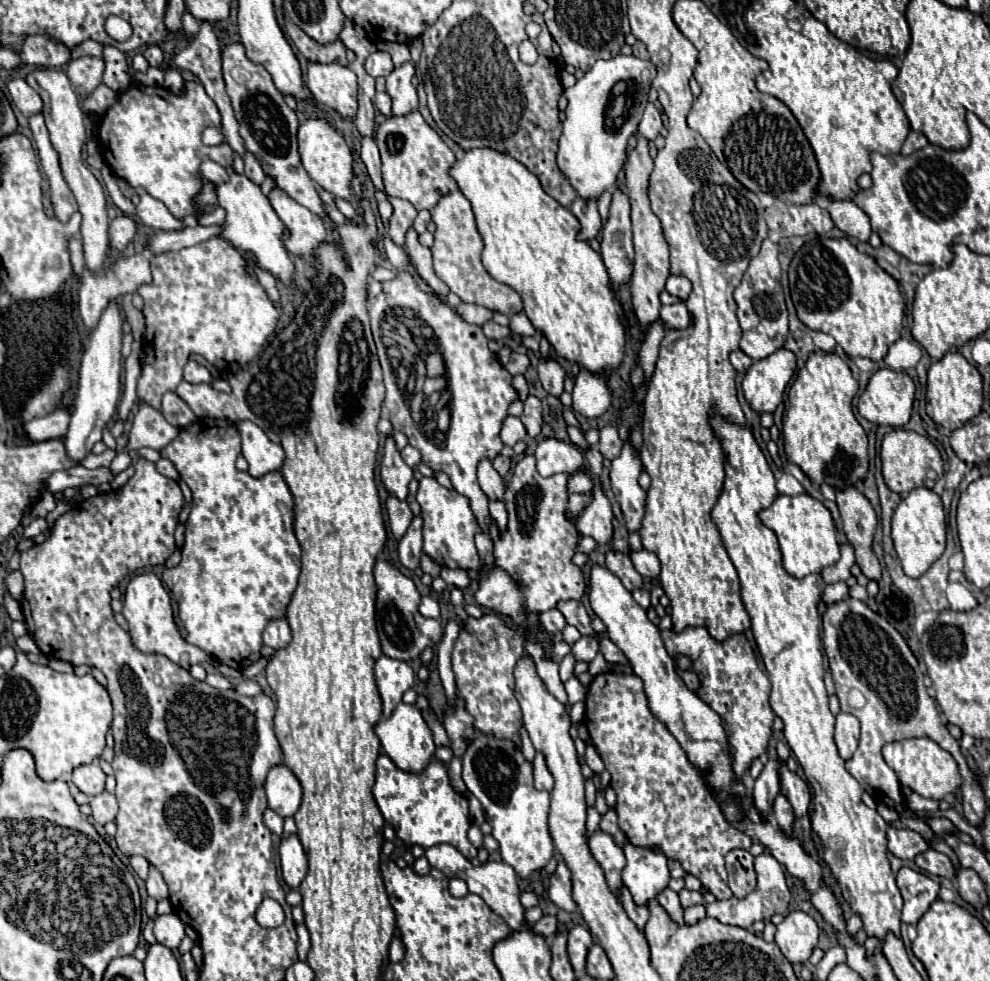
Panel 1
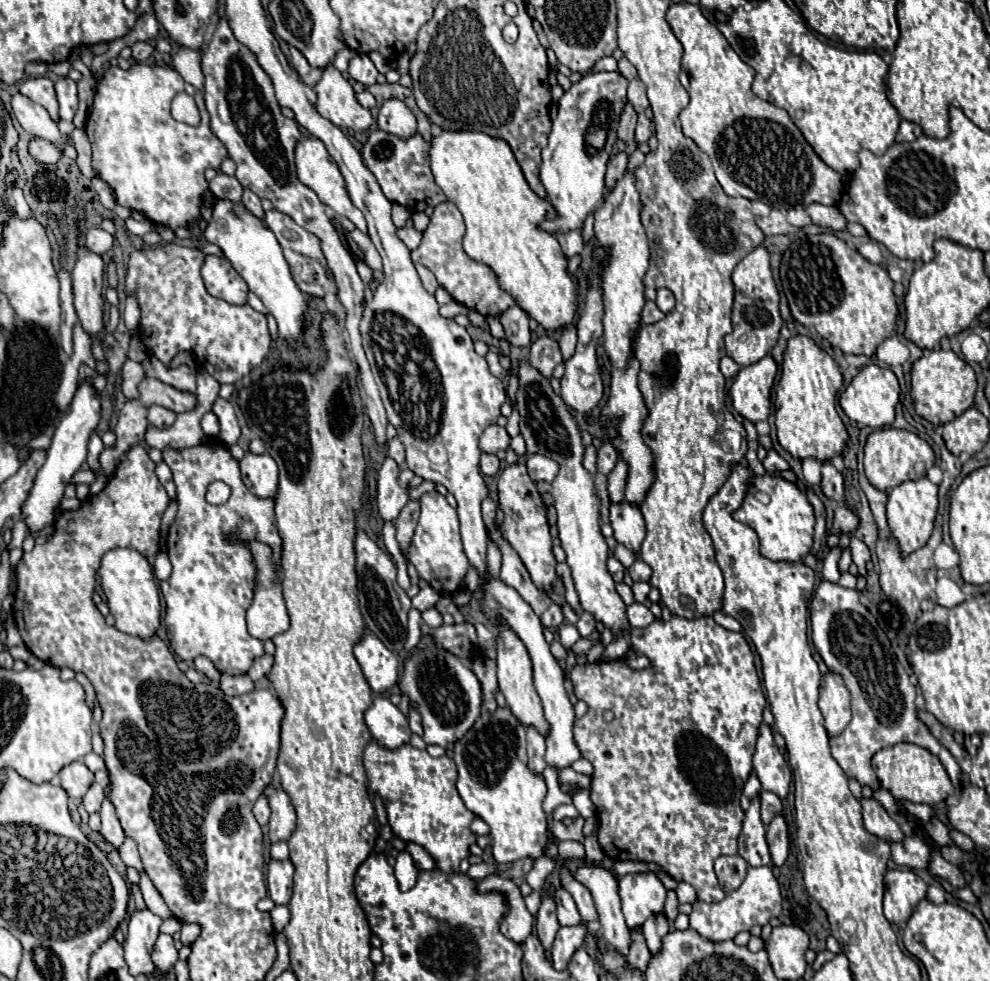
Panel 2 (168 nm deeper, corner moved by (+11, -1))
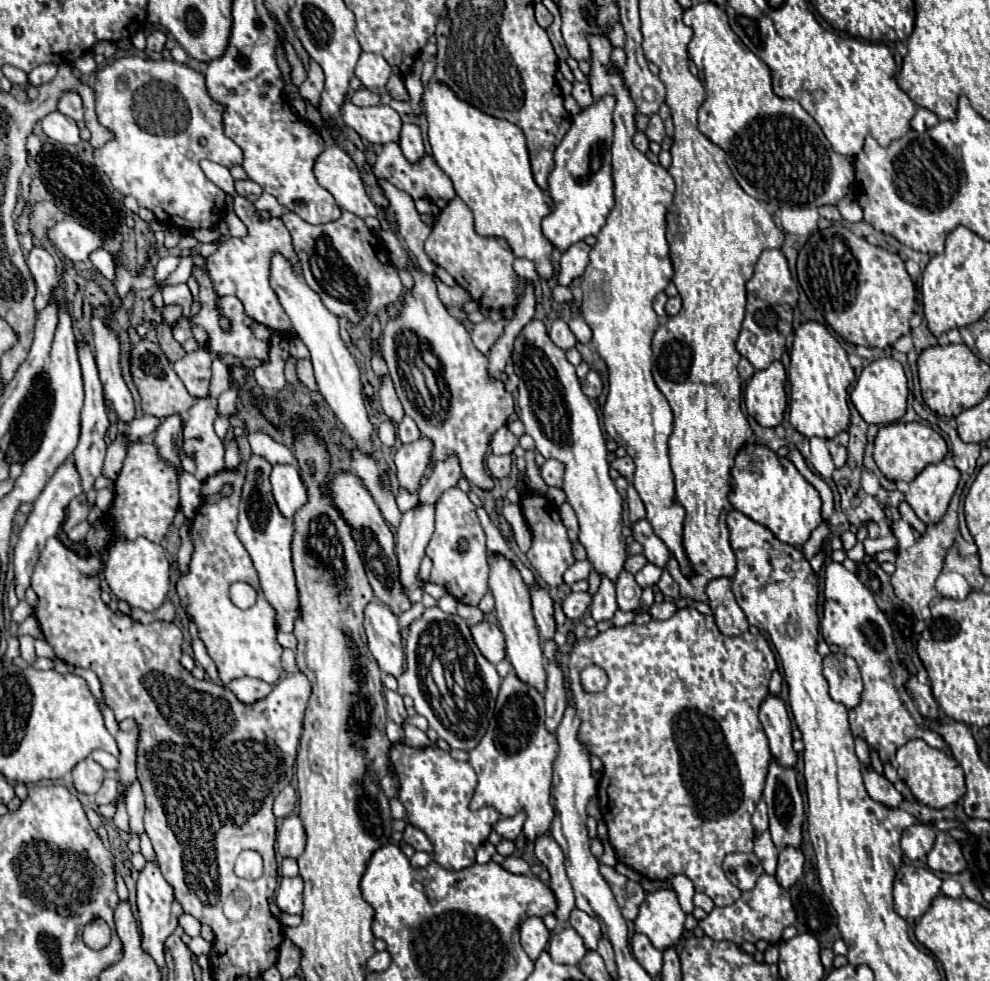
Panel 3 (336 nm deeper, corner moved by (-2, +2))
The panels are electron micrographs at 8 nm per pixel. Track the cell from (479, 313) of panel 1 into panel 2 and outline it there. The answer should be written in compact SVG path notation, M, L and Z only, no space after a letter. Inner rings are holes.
M452 301L452 303L448 303L448 305L442 305L440 307L440 315L442 317L456 317L456 315L466 315L468 313L468 309L464 307L464 305L460 305L460 303L456 303L456 301Z

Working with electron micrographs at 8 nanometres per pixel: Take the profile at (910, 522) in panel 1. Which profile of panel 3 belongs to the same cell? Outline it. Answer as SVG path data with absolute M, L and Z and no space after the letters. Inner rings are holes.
M945 462L927 466L911 484L905 496L917 518L927 526L935 526L943 520L947 506L957 490L959 470Z

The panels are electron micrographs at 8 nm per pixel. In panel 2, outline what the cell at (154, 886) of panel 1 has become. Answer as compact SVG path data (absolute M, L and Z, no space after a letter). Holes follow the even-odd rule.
M124 837L124 843L120 845L120 857L122 857L122 861L124 861L126 865L136 867L138 871L142 871L142 869L144 869L144 867L142 867L142 861L140 861L140 855L138 855L138 849L136 849L134 839Z

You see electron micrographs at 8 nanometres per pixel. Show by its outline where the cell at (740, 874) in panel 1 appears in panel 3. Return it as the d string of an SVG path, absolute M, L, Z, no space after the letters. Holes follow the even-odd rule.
M753 852L727 854L723 860L723 872L739 890L753 890L757 878L763 874L763 868Z

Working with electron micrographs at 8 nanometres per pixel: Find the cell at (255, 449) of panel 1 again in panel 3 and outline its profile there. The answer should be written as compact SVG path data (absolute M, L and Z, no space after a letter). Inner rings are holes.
M273 464L271 486L275 502L285 518L293 518L295 512L307 502L305 484L299 478L299 472L291 464Z

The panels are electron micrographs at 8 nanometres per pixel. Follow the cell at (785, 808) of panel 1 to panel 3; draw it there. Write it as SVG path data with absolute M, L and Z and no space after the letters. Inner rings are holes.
M785 846L779 854L779 866L777 866L777 880L783 888L789 888L797 882L797 878L803 872L803 852L793 846Z

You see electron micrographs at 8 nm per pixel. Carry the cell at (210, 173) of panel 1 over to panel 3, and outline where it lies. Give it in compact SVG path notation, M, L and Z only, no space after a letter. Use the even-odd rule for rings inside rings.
M235 180L235 190L237 190L239 196L243 196L243 198L247 198L251 202L255 202L263 192L261 186L257 182L253 182L253 180Z

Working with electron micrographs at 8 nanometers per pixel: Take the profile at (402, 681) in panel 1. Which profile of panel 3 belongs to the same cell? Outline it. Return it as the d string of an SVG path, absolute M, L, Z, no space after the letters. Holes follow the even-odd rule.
M373 598L365 608L365 632L367 632L367 644L377 660L379 668L395 678L403 672L405 652L403 642L397 626L397 618L393 612L381 604L377 598Z

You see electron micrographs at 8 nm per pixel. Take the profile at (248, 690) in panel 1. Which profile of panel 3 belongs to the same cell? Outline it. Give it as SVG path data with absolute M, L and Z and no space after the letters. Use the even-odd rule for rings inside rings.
M237 678L237 680L231 680L227 688L233 690L233 694L243 702L255 702L273 690L271 684L257 678Z

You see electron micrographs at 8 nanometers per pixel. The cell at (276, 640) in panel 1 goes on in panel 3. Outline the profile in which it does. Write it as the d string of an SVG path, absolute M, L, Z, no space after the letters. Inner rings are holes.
M251 456L251 460L247 462L245 486L243 486L241 506L239 506L237 538L241 540L241 544L247 548L249 556L253 558L255 570L261 580L261 590L267 602L275 610L275 628L281 632L291 633L297 620L297 612L299 612L297 582L295 582L293 564L291 564L293 520L285 520L285 516L281 516L271 494L269 472L271 472L271 464L261 456Z

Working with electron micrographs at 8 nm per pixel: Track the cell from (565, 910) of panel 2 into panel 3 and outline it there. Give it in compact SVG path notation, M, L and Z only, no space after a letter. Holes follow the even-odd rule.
M575 908L575 910L571 912L569 924L581 934L581 938L585 940L585 946L587 946L589 950L595 950L597 940L599 940L599 934L601 934L601 926L597 924L597 920L593 920L589 914L585 914L585 912L581 912L579 908Z

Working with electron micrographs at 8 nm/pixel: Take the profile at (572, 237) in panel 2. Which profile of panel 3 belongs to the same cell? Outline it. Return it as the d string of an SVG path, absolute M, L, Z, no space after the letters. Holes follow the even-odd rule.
M581 242L581 244L573 244L573 248L569 248L569 252L561 254L559 284L571 284L573 278L577 278L585 272L585 266L589 264L589 252L591 252L591 246Z

